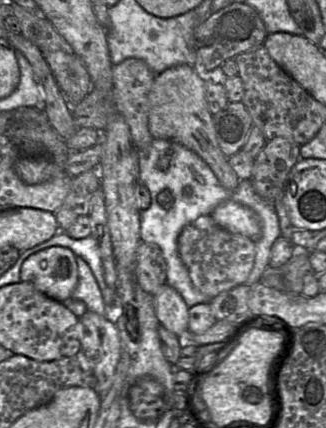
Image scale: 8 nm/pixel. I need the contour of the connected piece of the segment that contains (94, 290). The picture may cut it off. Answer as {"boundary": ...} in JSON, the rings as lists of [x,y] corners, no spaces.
{"boundary":[[[76,256],[76,262],[78,266],[78,284],[72,297],[84,302],[87,311],[113,317],[113,311],[106,307],[99,285],[87,262],[79,256]]]}

